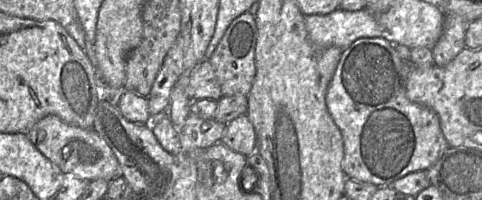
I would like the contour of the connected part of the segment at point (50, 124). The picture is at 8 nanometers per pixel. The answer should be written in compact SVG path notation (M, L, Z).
M55 115L40 119L28 132L27 136L34 146L63 173L86 180L87 182L103 179L108 182L120 175L119 163L105 140L92 128L81 128L62 121Z

